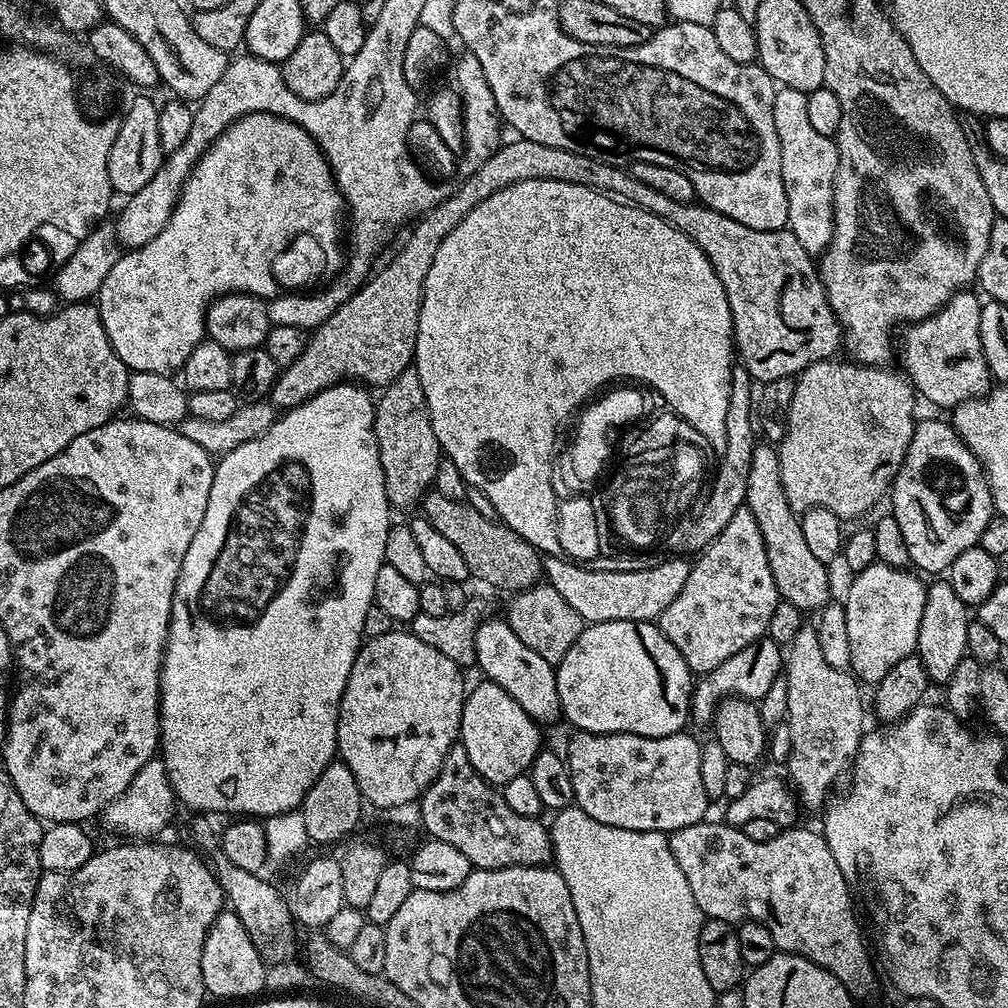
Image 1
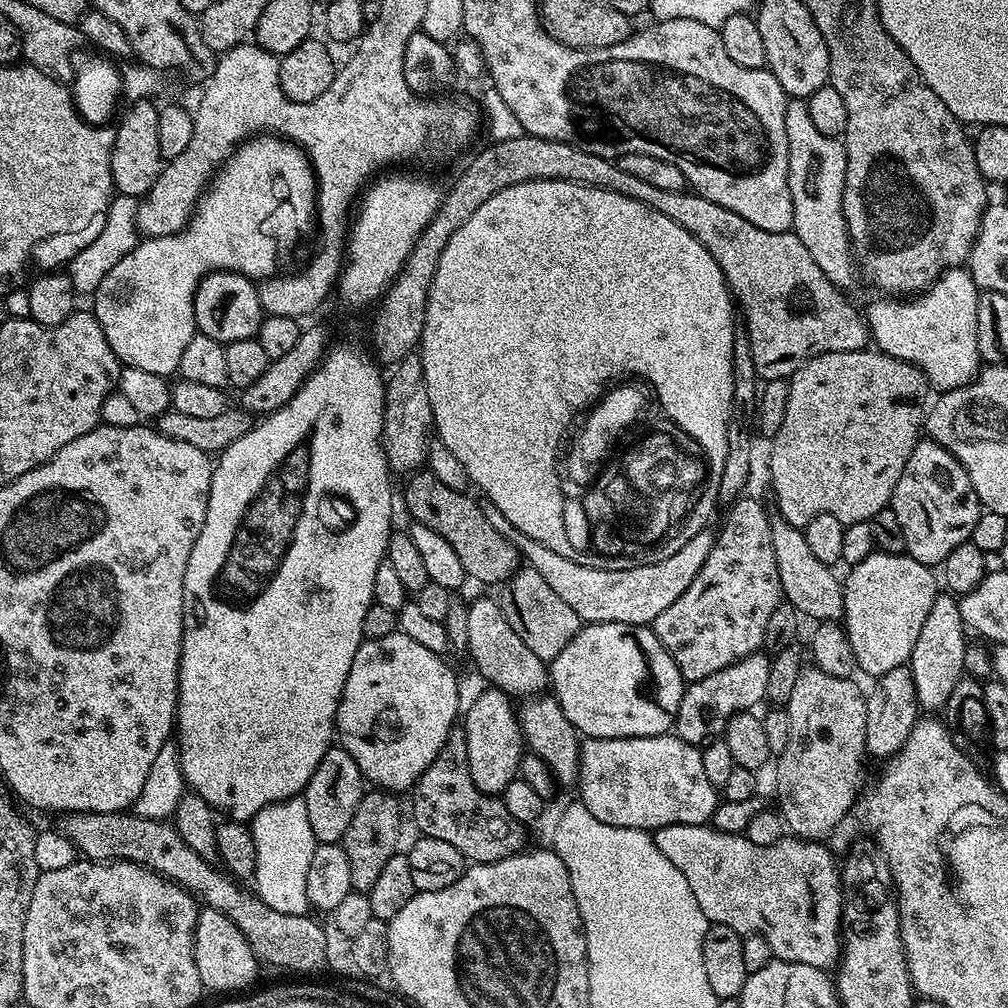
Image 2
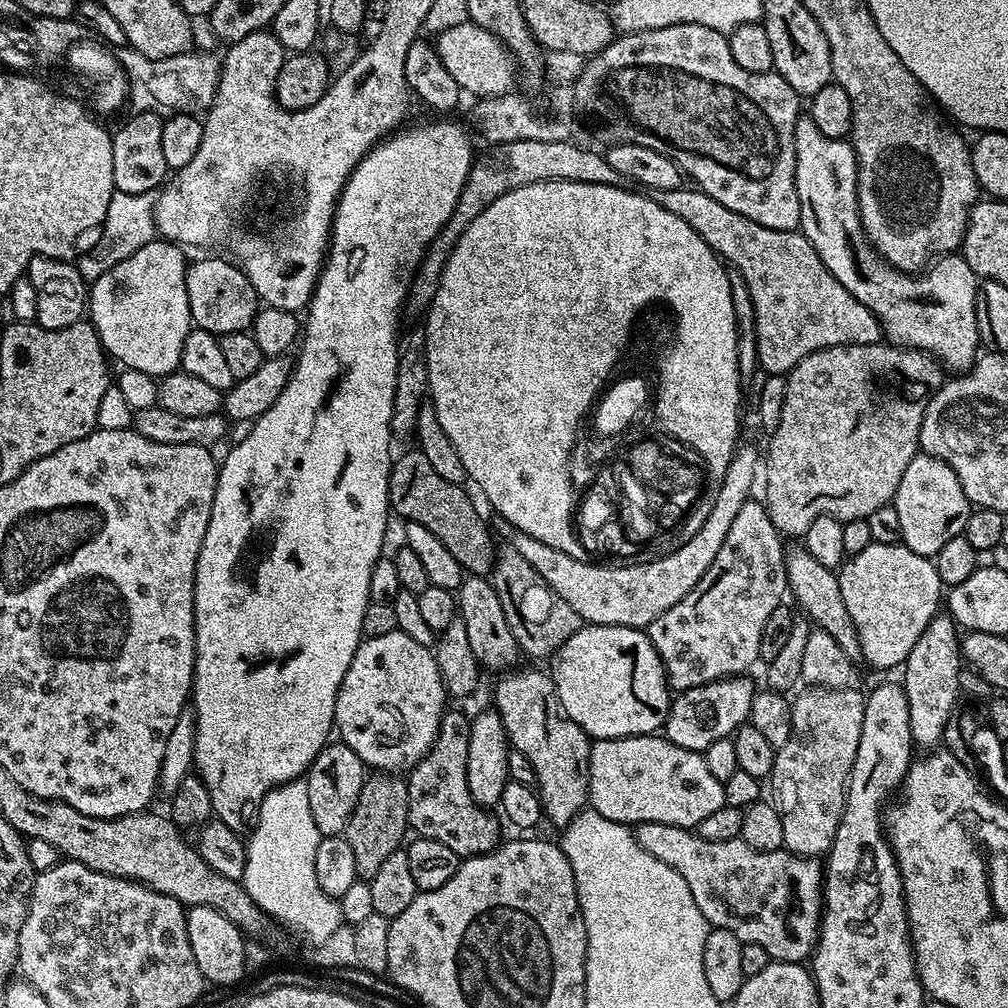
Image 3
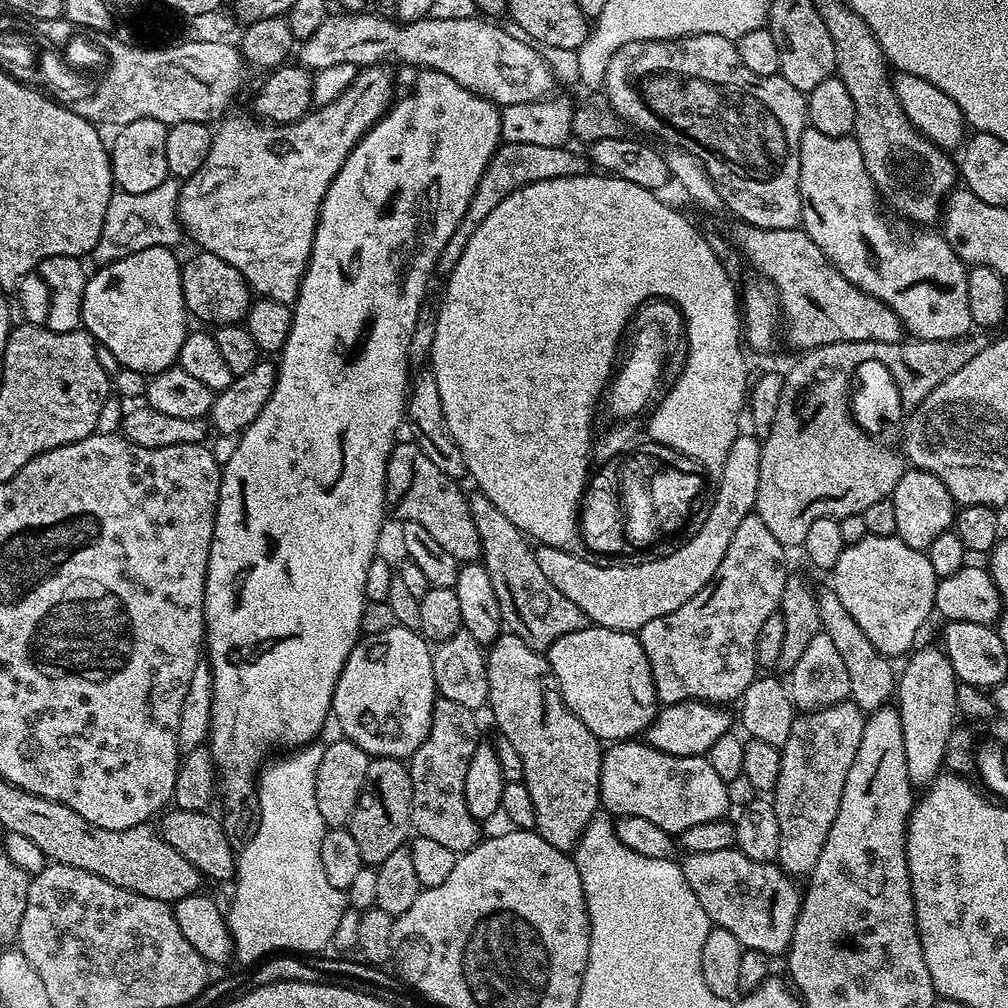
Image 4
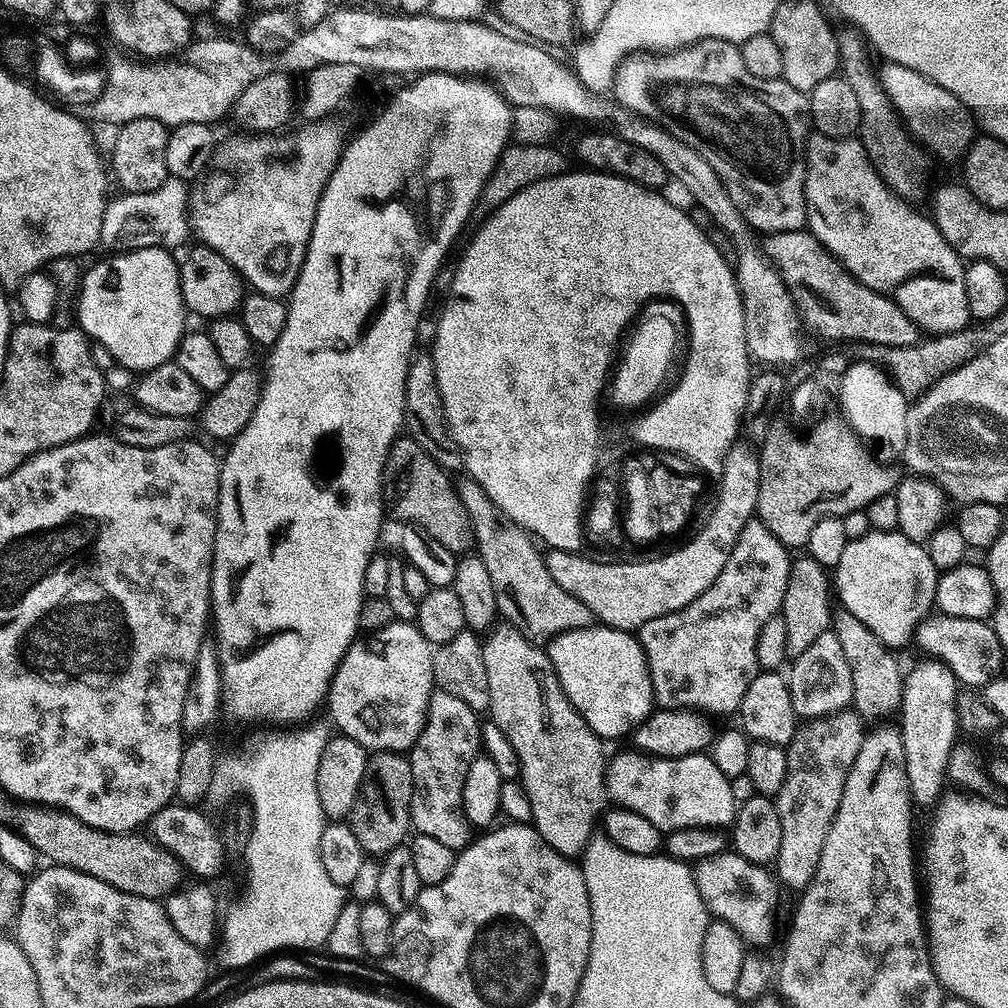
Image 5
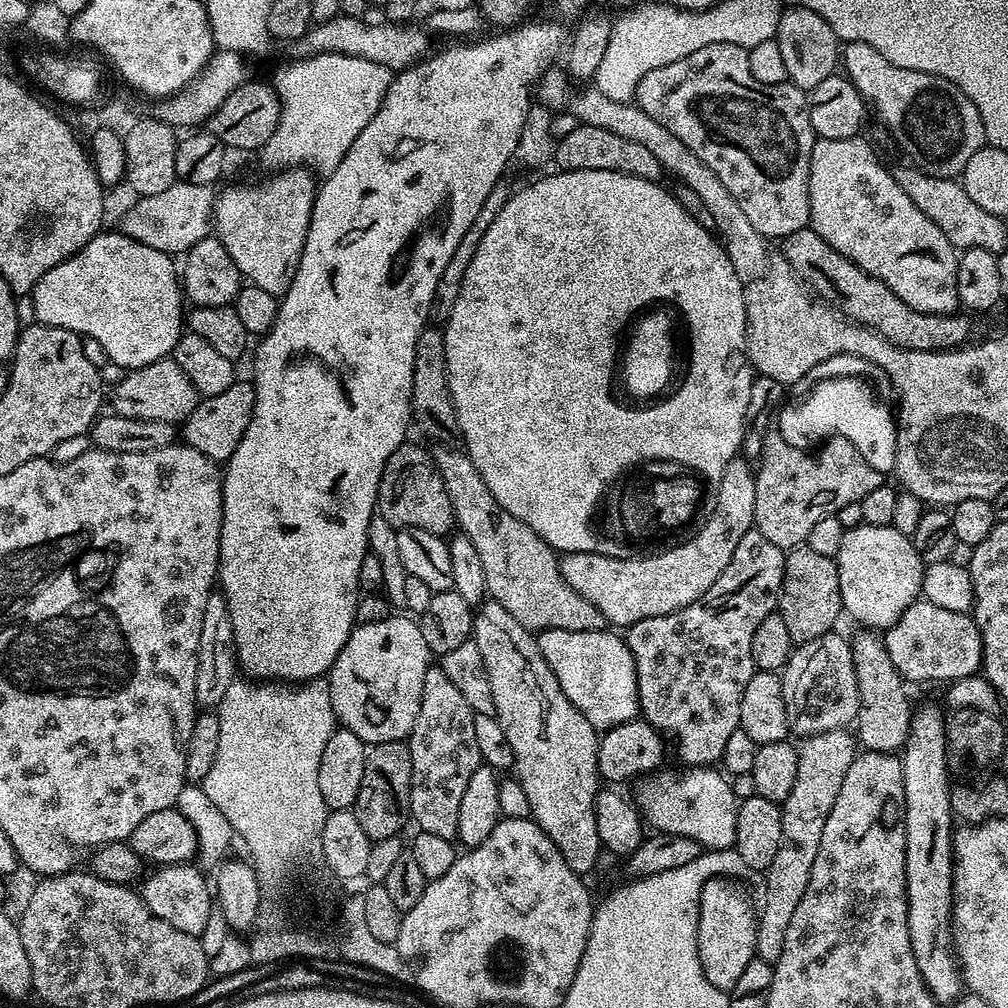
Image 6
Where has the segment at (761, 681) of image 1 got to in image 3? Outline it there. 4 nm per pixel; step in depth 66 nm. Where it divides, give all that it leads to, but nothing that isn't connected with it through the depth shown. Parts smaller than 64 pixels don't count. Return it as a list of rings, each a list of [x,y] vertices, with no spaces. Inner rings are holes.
[[[747,675],[728,676],[710,684],[696,686],[685,692],[676,692],[668,706],[668,717],[664,720],[663,735],[674,746],[682,746],[691,752],[703,753],[714,742],[727,740],[736,729],[749,723],[750,706],[758,688],[748,681]]]

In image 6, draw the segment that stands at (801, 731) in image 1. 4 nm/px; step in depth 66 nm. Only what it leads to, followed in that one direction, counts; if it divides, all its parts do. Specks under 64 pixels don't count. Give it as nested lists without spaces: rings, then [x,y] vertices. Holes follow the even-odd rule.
[[[848,728],[826,730],[822,734],[805,736],[799,741],[798,778],[794,790],[780,805],[782,814],[782,834],[784,843],[778,846],[778,855],[770,862],[767,872],[763,873],[764,905],[759,905],[756,917],[756,955],[755,959],[765,960],[775,966],[782,958],[782,946],[786,942],[786,930],[790,927],[790,918],[806,894],[806,882],[810,882],[810,870],[814,858],[818,858],[818,842],[822,842],[822,829],[826,827],[826,818],[834,810],[834,801],[838,790],[842,790],[842,778],[846,770],[858,755],[858,740]]]

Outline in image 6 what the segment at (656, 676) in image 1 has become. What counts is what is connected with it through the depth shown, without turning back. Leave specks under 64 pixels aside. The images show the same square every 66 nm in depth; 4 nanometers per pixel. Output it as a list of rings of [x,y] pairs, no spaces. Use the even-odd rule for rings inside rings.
[[[546,630],[538,639],[542,658],[554,670],[562,694],[597,730],[607,730],[637,719],[640,710],[638,678],[634,658],[627,643],[612,630],[603,632],[575,632],[574,630]]]

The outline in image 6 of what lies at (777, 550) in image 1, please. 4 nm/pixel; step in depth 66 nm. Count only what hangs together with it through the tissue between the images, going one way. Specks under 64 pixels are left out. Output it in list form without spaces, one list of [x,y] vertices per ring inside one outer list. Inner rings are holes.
[[[856,630],[850,636],[854,674],[858,678],[858,702],[860,709],[854,721],[854,732],[861,749],[869,752],[899,753],[908,733],[912,731],[913,709],[908,708],[906,681],[890,662],[883,639],[872,630]]]

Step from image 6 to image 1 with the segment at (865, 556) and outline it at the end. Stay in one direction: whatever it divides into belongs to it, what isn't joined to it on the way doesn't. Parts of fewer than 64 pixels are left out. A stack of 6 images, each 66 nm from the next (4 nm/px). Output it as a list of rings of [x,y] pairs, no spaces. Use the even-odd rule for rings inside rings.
[[[879,562],[851,577],[848,597],[842,600],[850,637],[848,668],[865,685],[879,684],[897,662],[916,652],[922,606],[926,606],[926,584],[919,578],[915,571],[891,568]]]

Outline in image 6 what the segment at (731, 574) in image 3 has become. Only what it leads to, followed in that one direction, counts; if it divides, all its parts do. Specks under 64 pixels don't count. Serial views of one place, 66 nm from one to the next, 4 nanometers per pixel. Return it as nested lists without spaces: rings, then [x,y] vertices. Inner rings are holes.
[[[753,530],[742,534],[742,542],[738,542],[737,548],[734,549],[734,558],[730,558],[730,566],[726,566],[726,570],[722,570],[722,574],[718,574],[718,582],[714,582],[714,586],[710,586],[710,590],[706,590],[706,594],[702,594],[702,598],[690,602],[690,606],[682,606],[682,610],[674,610],[670,614],[658,618],[642,618],[642,622],[627,625],[626,643],[634,658],[638,678],[639,715],[647,720],[657,732],[667,737],[671,743],[672,740],[676,743],[676,756],[681,760],[681,765],[712,766],[723,761],[726,742],[730,739],[730,734],[734,734],[734,730],[740,727],[742,690],[746,690],[746,682],[750,682],[752,675],[758,671],[750,650],[750,642],[754,642],[754,630],[758,630],[758,622],[762,622],[762,618],[766,618],[771,612],[777,611],[780,602],[780,587],[784,577],[785,555],[785,549],[774,546],[774,542],[770,542],[770,538],[766,538],[761,532]]]

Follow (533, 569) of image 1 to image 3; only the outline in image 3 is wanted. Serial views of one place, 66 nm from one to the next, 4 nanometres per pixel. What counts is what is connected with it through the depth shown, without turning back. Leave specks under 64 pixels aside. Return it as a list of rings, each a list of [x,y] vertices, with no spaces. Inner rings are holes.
[[[418,450],[404,452],[395,457],[392,471],[388,473],[388,503],[391,511],[401,516],[401,521],[418,522],[426,526],[450,555],[464,568],[468,576],[488,576],[496,567],[497,541],[487,519],[480,517],[465,489],[458,484],[446,482],[434,471],[426,454]]]

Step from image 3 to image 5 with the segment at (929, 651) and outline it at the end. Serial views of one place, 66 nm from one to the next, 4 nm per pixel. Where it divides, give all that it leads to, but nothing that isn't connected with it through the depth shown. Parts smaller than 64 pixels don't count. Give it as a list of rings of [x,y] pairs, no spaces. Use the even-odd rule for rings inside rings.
[[[931,658],[922,660],[912,669],[907,669],[904,678],[904,693],[898,713],[898,731],[906,750],[906,778],[912,792],[913,805],[935,805],[945,791],[948,774],[948,759],[958,744],[956,726],[956,694],[958,681],[946,667]]]

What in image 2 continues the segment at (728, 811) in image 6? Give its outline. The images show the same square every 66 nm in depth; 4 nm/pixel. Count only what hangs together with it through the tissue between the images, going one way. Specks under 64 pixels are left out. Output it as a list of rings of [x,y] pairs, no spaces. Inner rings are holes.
[[[665,734],[662,736],[635,736],[634,738],[588,738],[580,745],[580,779],[578,781],[578,789],[580,788],[579,803],[586,806],[586,810],[590,810],[590,814],[594,814],[594,818],[598,818],[598,822],[606,822],[606,826],[622,826],[623,828],[642,828],[645,830],[655,830],[662,826],[674,826],[675,824],[708,824],[712,819],[714,810],[718,803],[718,790],[710,782],[710,778],[706,778],[706,770],[702,767],[702,751],[695,744],[687,744],[686,741],[680,739],[675,734]]]

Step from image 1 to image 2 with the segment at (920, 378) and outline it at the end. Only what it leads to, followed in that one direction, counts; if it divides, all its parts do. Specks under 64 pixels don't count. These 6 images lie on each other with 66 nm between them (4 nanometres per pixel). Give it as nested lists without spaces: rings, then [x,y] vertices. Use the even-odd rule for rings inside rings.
[[[961,266],[959,268],[949,268],[947,272],[942,273],[941,276],[924,292],[921,292],[911,298],[893,298],[888,294],[877,295],[877,300],[869,302],[868,312],[866,308],[866,319],[868,321],[871,343],[875,345],[879,351],[884,352],[888,356],[893,356],[899,360],[910,362],[915,366],[915,368],[922,370],[922,374],[927,378],[929,385],[931,385],[935,391],[937,388],[937,393],[943,394],[949,392],[950,390],[954,390],[955,388],[966,386],[975,380],[976,373],[979,372],[982,367],[982,361],[980,355],[978,354],[978,298],[980,297],[980,293],[981,289],[977,288],[974,278],[969,274],[967,267]]]

